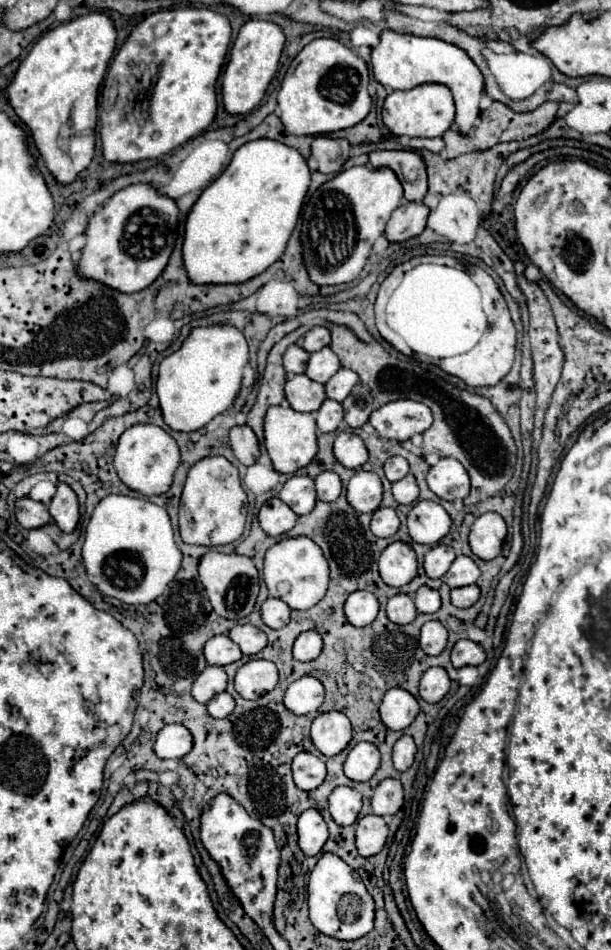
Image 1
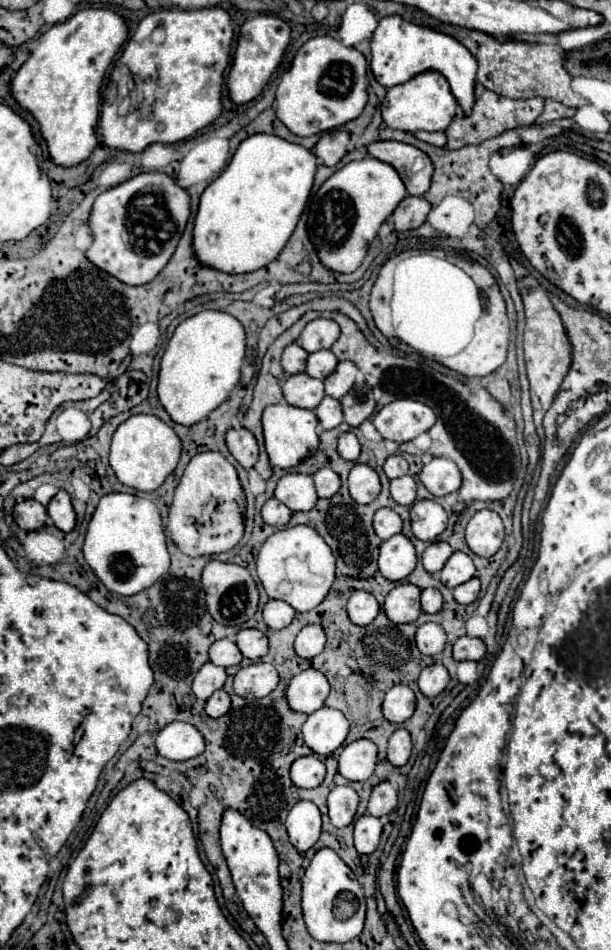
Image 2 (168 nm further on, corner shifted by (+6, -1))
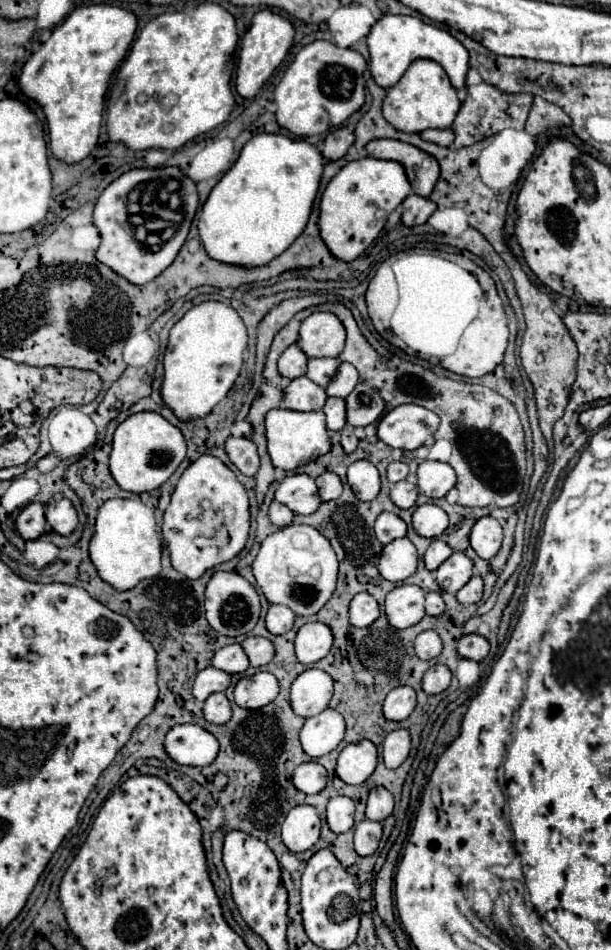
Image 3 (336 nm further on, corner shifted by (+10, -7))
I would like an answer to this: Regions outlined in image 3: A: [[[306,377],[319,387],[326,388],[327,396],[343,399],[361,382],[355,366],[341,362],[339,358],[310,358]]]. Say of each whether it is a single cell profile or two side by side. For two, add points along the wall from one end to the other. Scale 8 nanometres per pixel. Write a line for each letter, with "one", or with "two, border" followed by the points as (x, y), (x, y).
A: two, border (342, 362), (330, 378), (326, 388)

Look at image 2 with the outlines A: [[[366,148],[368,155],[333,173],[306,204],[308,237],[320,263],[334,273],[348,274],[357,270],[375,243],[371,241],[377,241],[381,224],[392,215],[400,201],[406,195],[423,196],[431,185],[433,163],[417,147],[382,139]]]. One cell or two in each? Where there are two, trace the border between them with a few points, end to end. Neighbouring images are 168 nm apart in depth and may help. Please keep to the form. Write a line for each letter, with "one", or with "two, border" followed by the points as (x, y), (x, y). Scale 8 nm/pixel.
A: two, border (368, 154), (386, 162), (397, 173), (408, 194)

